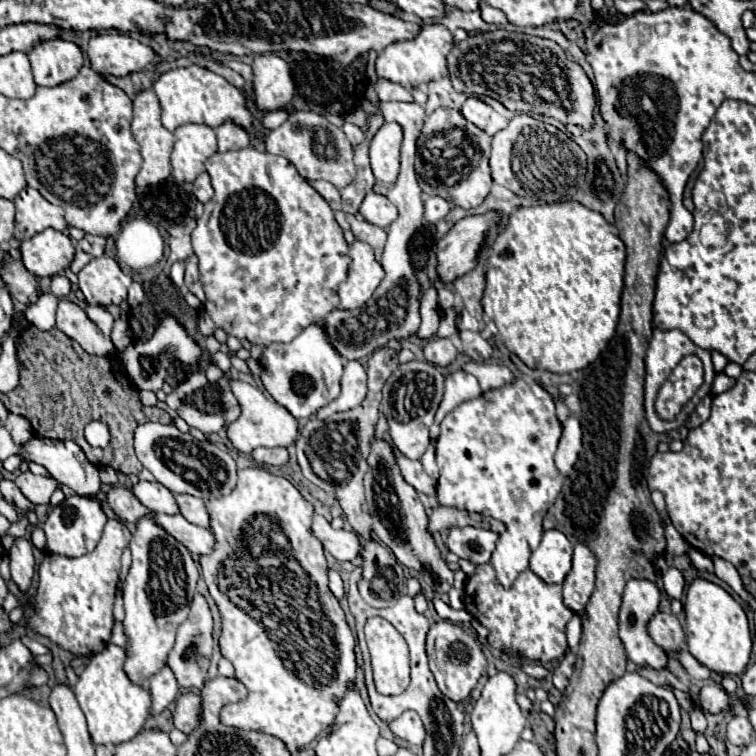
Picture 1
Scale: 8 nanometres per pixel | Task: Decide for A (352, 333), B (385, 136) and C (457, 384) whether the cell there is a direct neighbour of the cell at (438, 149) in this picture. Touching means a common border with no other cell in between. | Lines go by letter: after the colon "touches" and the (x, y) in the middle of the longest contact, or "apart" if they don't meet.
A: touches (416, 155)
B: apart
C: apart

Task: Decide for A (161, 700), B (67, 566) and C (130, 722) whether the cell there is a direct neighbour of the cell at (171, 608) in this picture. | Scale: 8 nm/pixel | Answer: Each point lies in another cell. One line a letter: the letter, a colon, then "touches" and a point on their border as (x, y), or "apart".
A: touches (155, 673)
B: touches (131, 537)
C: touches (126, 673)

